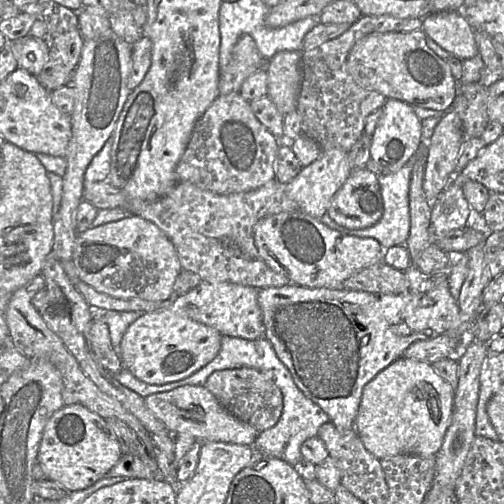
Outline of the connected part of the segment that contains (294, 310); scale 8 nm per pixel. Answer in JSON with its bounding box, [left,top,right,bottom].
[258,282,462,432]

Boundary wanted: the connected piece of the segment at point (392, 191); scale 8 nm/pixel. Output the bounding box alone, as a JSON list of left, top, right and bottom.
[319,154,417,249]

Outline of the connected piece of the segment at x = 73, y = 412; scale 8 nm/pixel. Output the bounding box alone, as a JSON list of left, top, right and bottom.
[37,404,122,492]

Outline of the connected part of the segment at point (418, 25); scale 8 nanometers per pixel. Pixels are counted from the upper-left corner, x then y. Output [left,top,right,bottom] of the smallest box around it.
[297,15,422,152]

